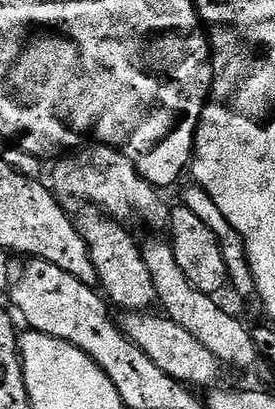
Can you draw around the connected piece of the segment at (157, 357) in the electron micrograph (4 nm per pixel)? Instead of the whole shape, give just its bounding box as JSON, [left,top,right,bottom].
[120,311,220,389]

